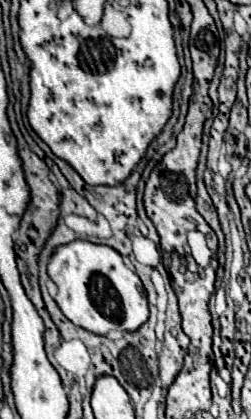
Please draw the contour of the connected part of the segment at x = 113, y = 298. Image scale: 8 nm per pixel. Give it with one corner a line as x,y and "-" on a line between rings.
81,239
59,245
49,259
47,273
57,285
55,303
63,315
91,333
107,335
109,331
135,331
149,317
147,293
141,279
127,269
123,257
113,247

